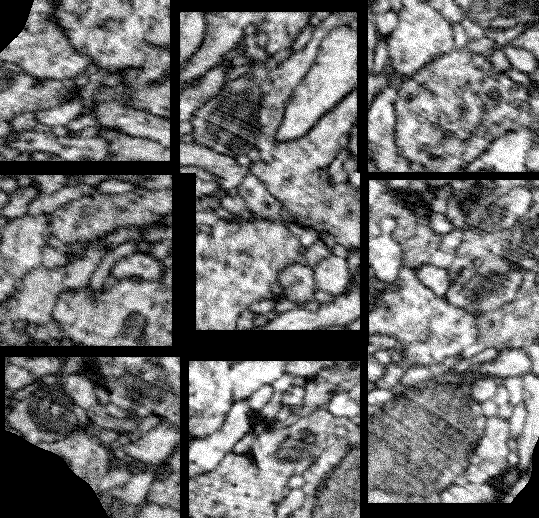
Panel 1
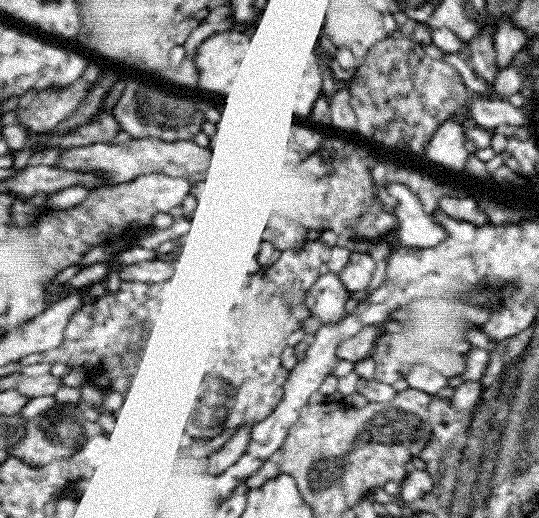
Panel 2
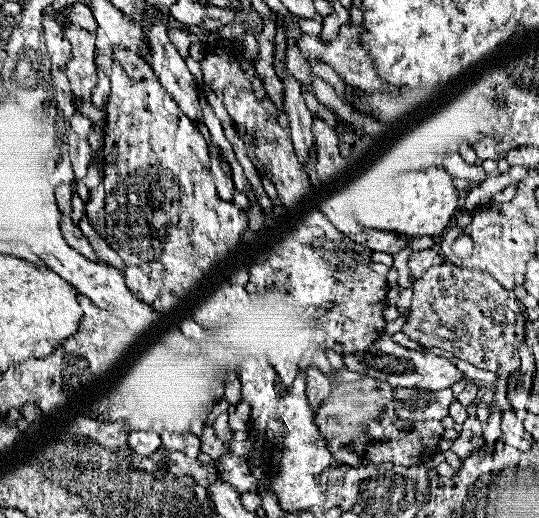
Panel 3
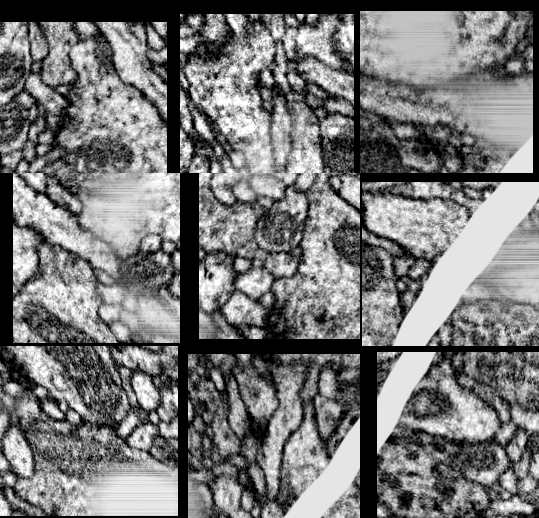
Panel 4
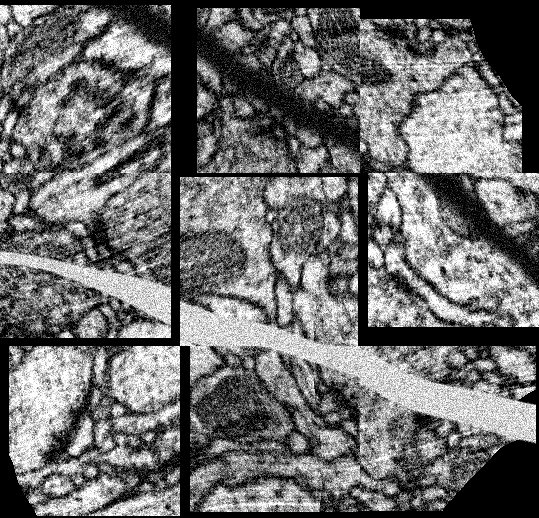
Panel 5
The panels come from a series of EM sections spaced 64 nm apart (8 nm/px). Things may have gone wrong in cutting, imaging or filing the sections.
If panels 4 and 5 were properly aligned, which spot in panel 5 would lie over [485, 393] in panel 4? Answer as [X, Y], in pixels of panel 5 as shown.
[46, 227]

